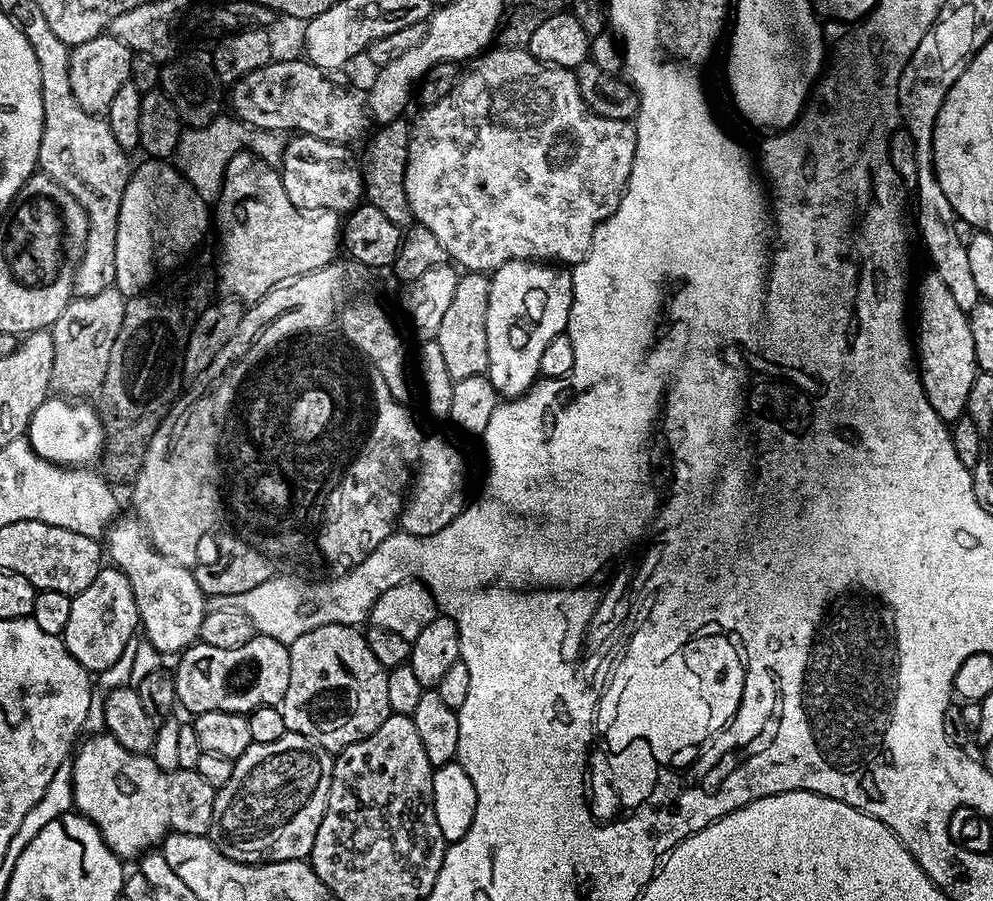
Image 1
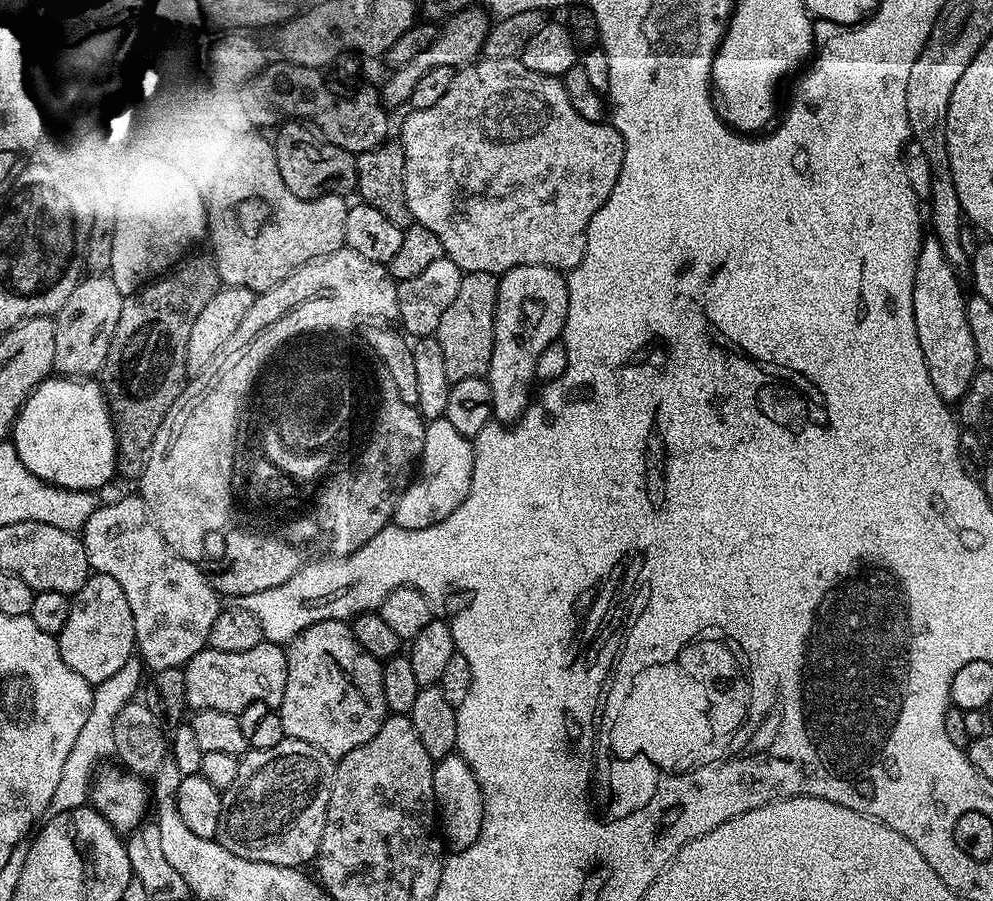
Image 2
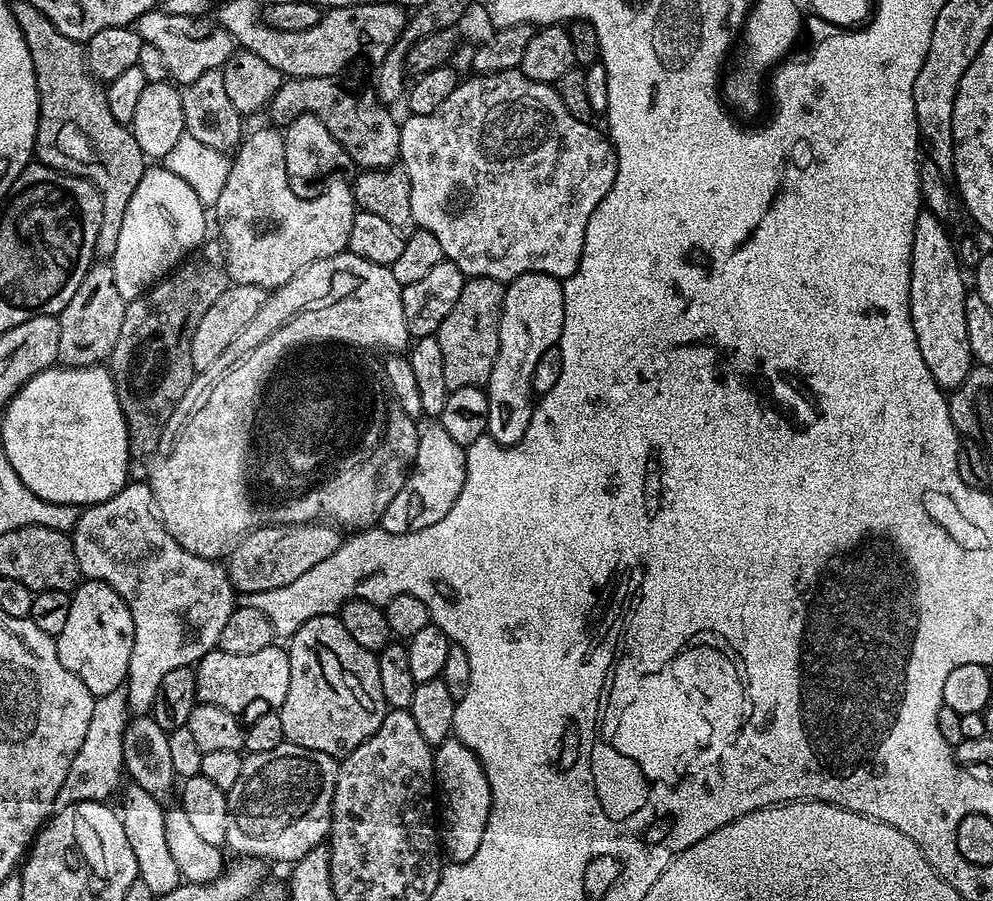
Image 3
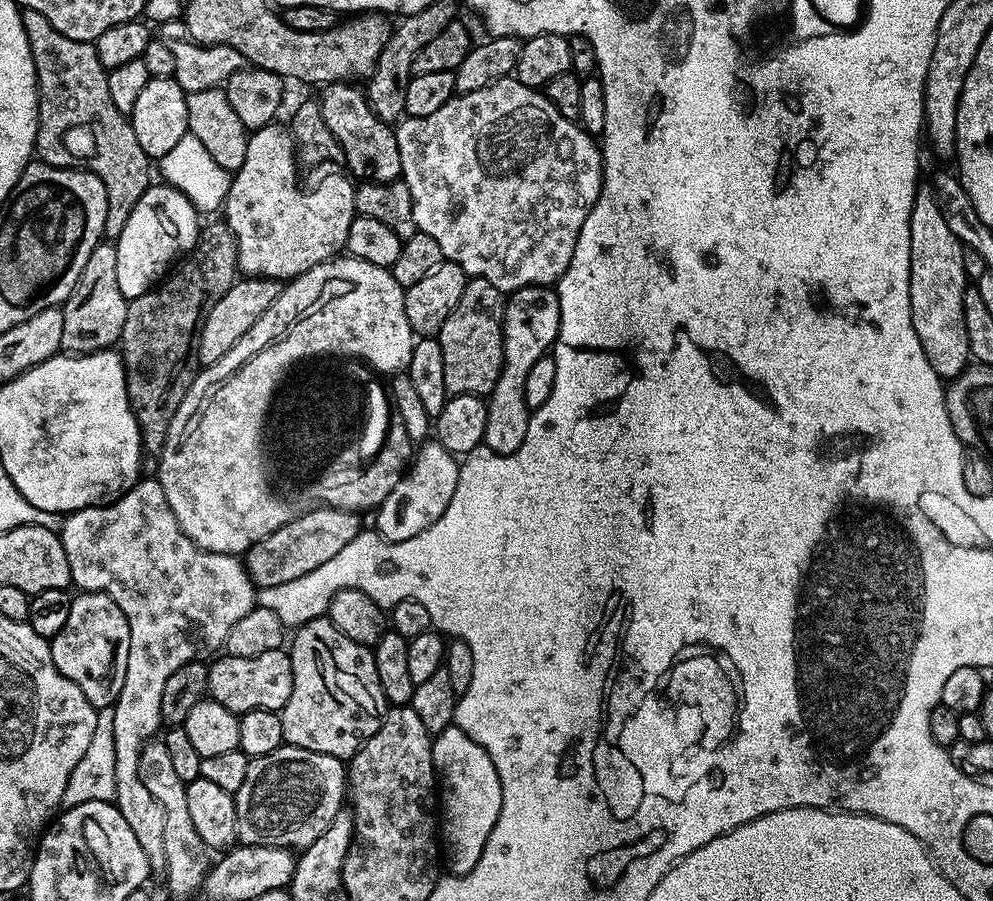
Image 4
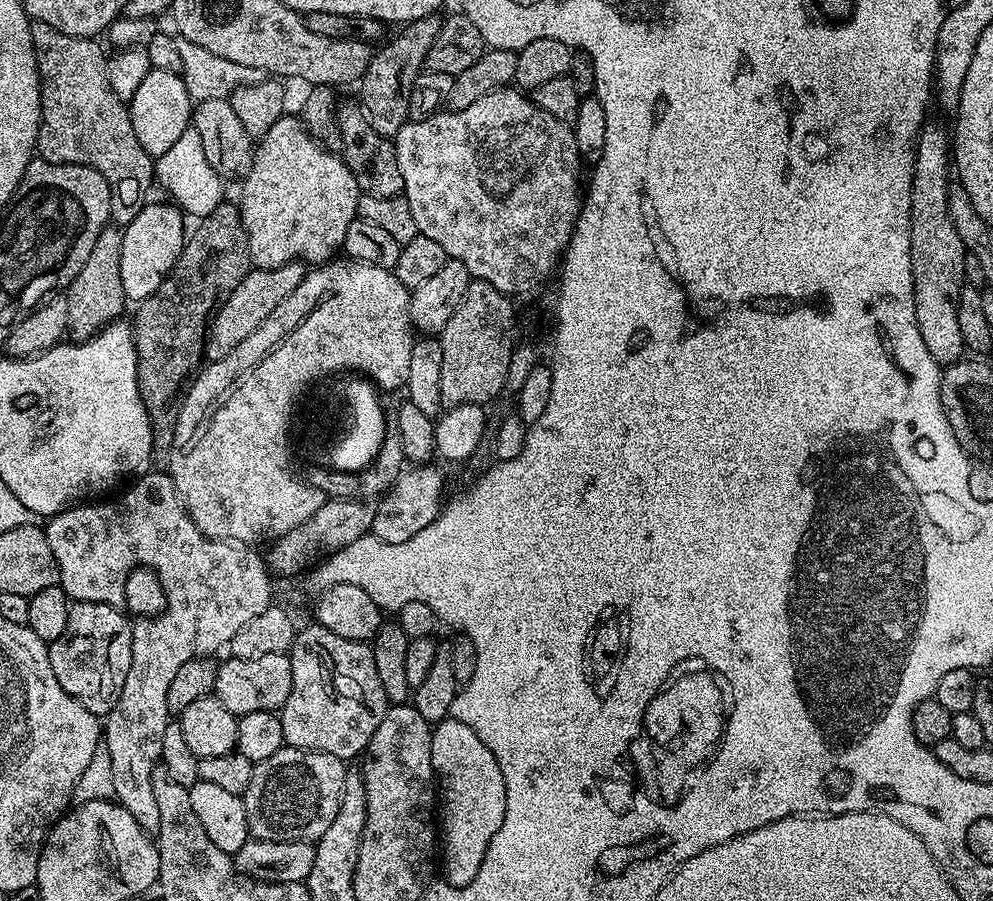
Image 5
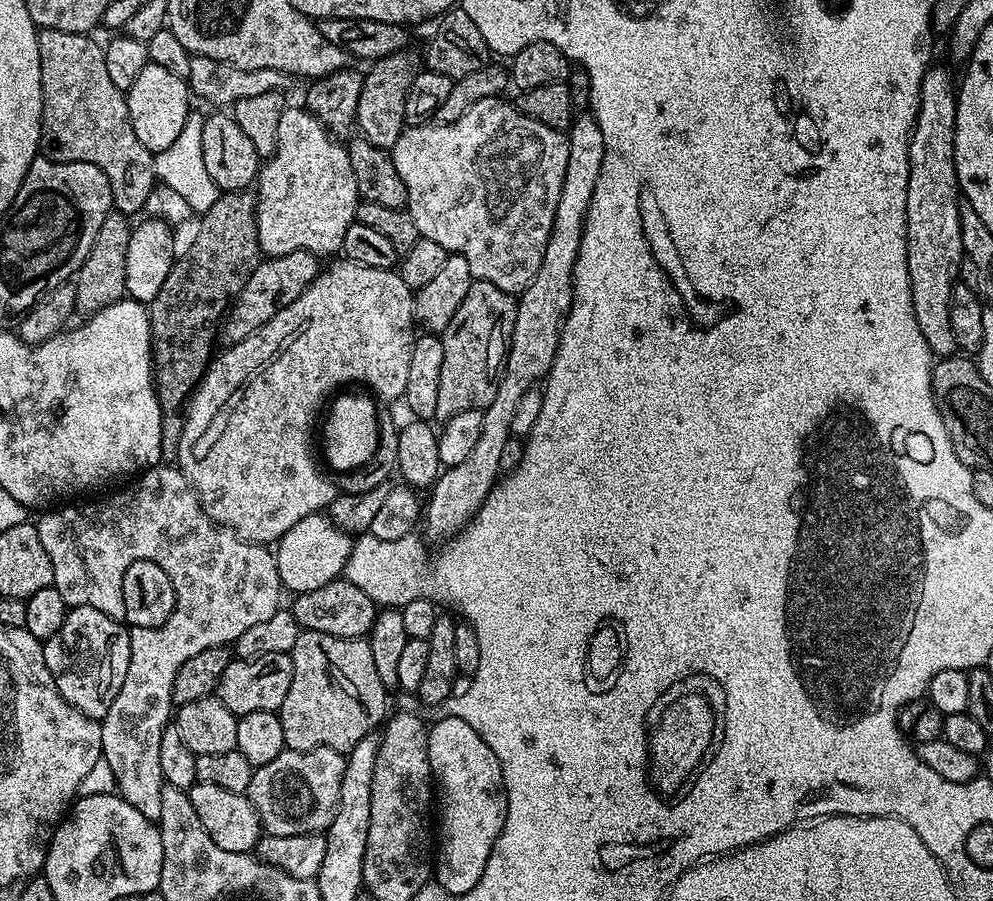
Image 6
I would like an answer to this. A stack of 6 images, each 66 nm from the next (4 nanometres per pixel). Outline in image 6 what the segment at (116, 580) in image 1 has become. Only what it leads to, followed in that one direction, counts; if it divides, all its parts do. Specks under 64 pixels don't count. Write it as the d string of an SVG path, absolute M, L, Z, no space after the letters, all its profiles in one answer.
M94 606L69 607L62 630L43 641L46 670L58 686L58 694L92 720L103 720L110 702L118 698L126 670L130 670L130 634L121 621Z

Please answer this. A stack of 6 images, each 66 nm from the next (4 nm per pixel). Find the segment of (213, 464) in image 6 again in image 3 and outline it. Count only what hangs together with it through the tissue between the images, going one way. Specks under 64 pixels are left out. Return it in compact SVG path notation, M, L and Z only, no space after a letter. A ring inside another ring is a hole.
M347 250L339 252L337 256L315 260L310 266L306 266L306 270L294 274L290 282L269 295L268 301L264 303L262 310L258 310L258 315L250 321L246 330L242 330L242 334L238 334L238 338L230 342L222 358L218 358L219 364L230 372L230 396L218 400L218 408L226 410L218 410L214 394L204 388L214 378L218 378L214 372L208 368L193 379L182 402L178 402L174 414L170 414L170 422L166 422L162 430L156 452L148 465L146 481L152 488L152 503L156 506L161 522L182 547L190 550L190 554L198 554L214 561L227 558L236 548L236 543L257 527L258 520L252 510L254 502L250 497L250 474L246 458L248 456L249 459L250 456L250 437L254 432L255 417L265 391L264 383L271 378L276 363L291 348L324 346L329 342L336 346L355 346L357 349L385 348L383 351L388 354L403 353L409 347L410 337L406 314L402 314L401 287L389 265L366 262L366 258L358 258ZM204 430L222 430L222 436L204 436L212 434Z

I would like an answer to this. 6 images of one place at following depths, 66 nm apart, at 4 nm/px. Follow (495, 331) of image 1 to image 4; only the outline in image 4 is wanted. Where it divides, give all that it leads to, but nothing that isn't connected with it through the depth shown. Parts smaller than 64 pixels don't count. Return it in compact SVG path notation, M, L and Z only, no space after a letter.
M531 284L507 297L504 306L504 365L492 395L487 397L488 417L483 447L498 454L514 454L526 442L530 409L526 402L526 374L538 358L542 358L555 345L560 329L560 307L555 291L543 284Z

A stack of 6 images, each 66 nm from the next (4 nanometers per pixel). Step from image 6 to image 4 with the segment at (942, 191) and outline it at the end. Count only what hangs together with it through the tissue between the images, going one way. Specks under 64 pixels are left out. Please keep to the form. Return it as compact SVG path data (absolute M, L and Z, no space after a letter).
M921 183L916 189L914 210L910 210L910 310L914 334L918 334L918 342L922 342L926 362L934 366L934 374L938 374L945 382L961 376L970 364L964 317L964 290L969 287L970 280L967 270L964 269L964 256L966 257L964 245L958 238L954 238L950 226L946 226L942 219L942 210L938 210L938 198L931 183Z

